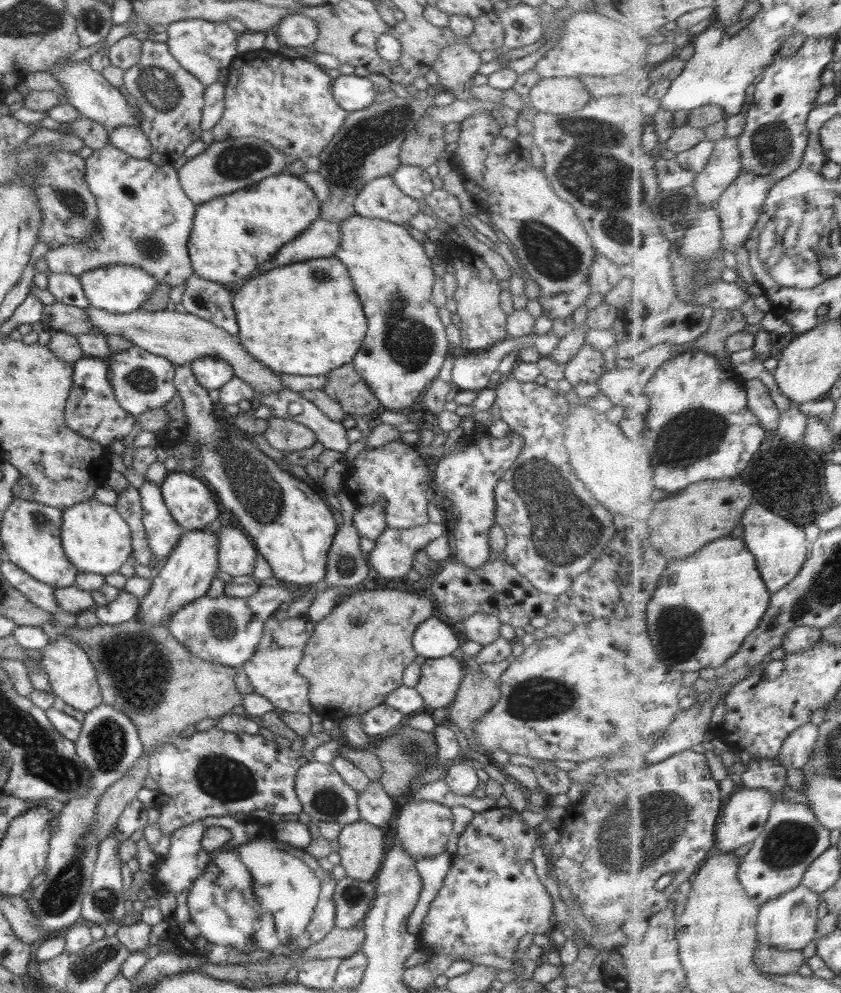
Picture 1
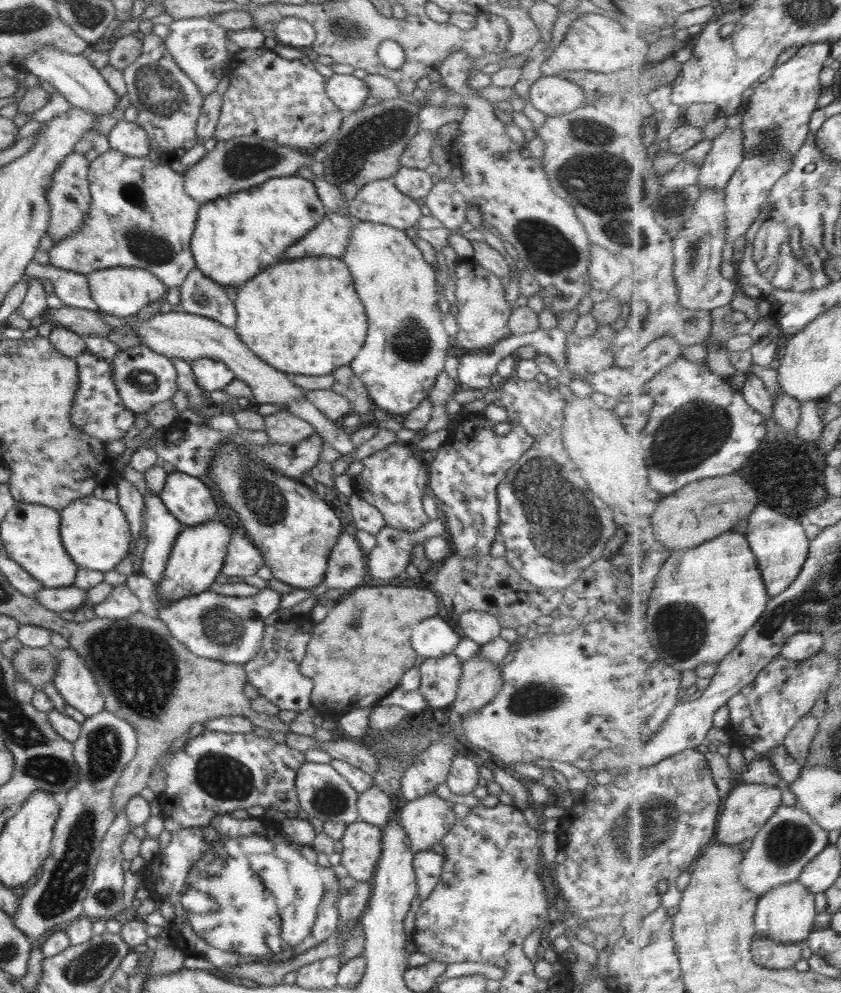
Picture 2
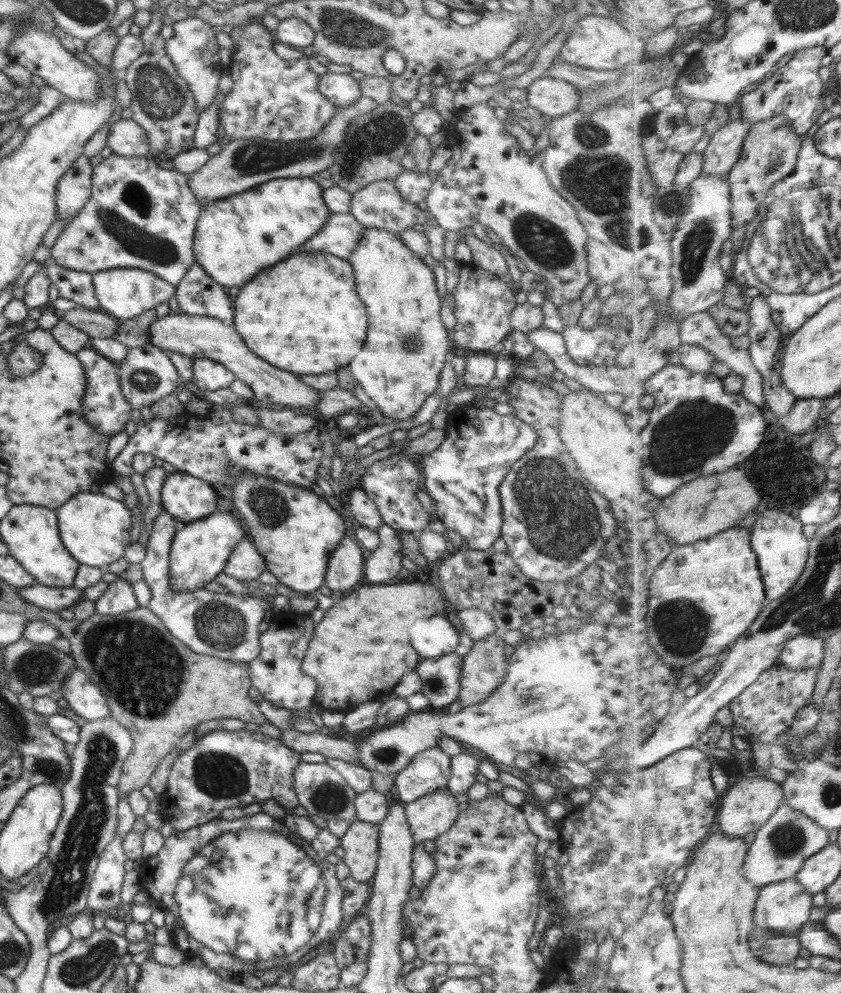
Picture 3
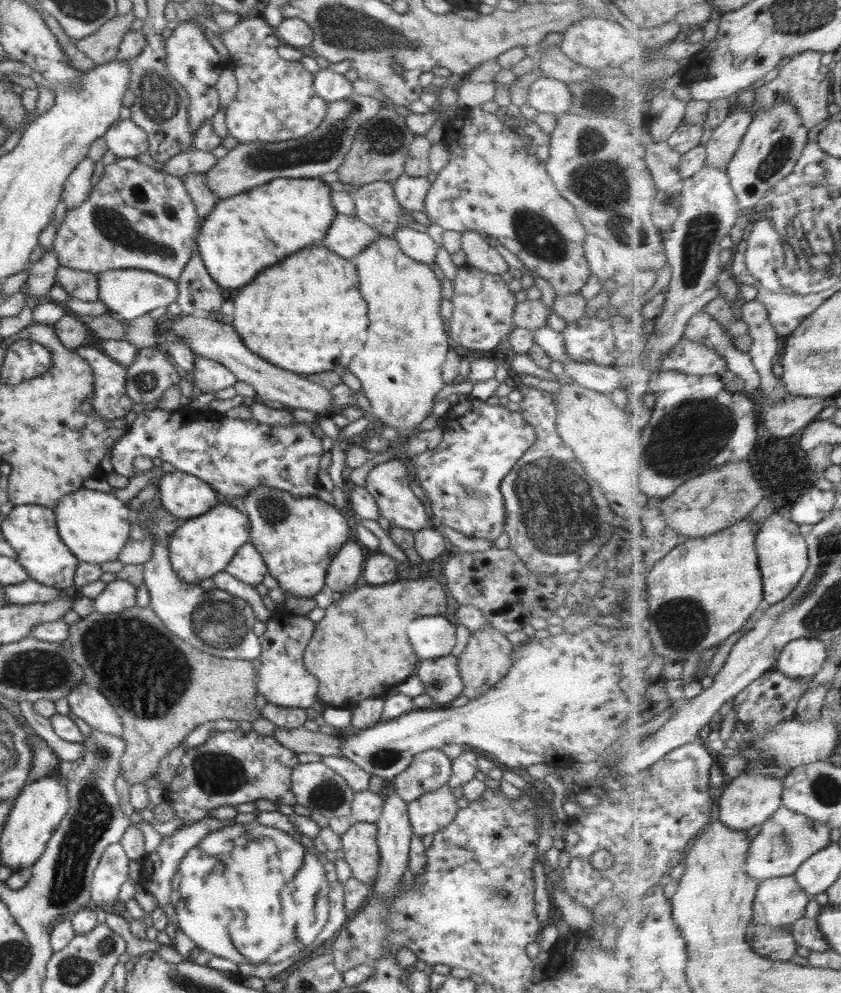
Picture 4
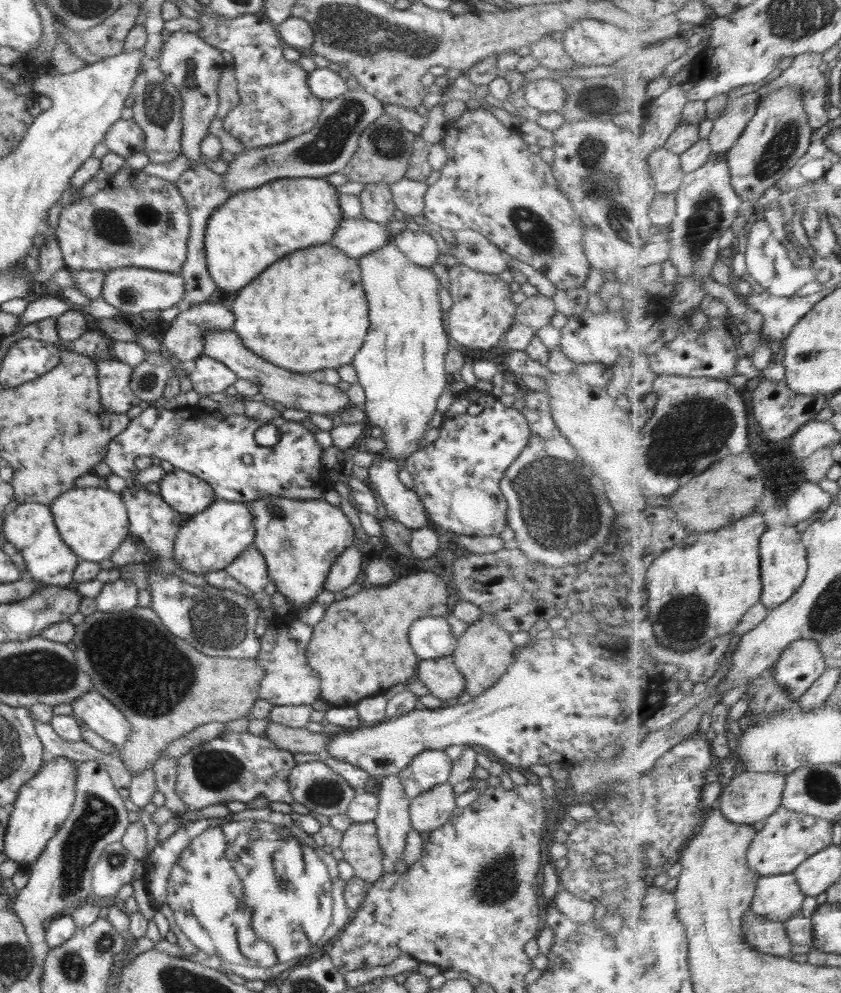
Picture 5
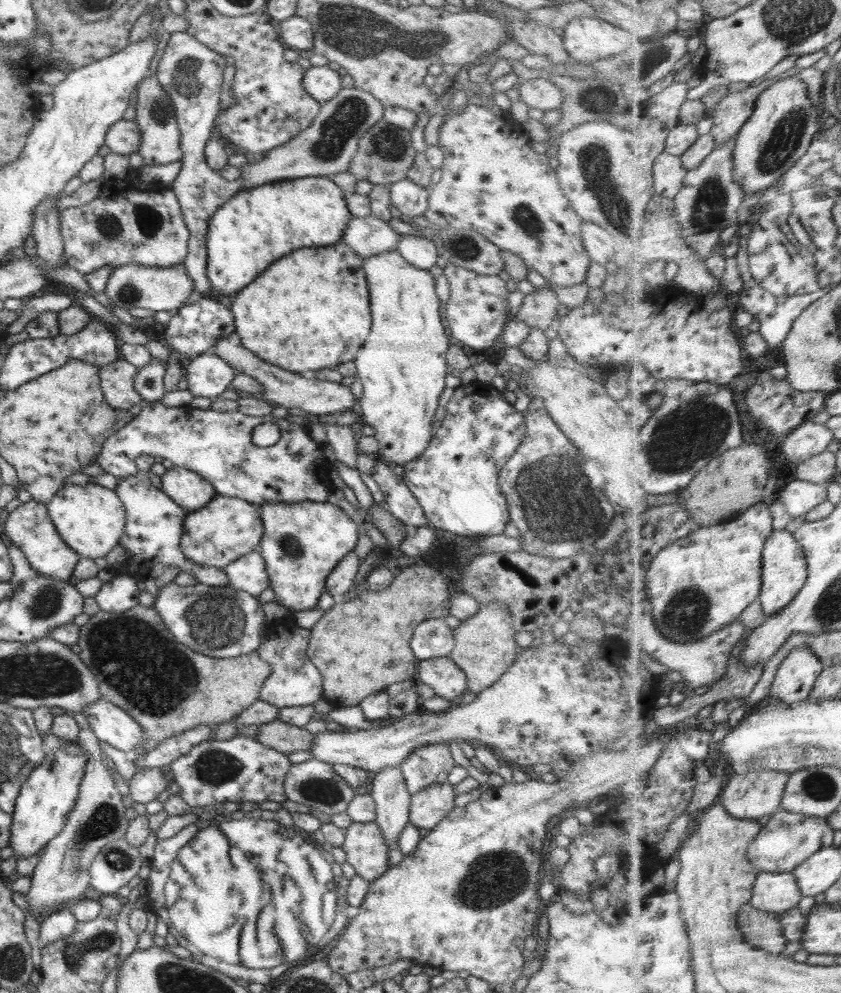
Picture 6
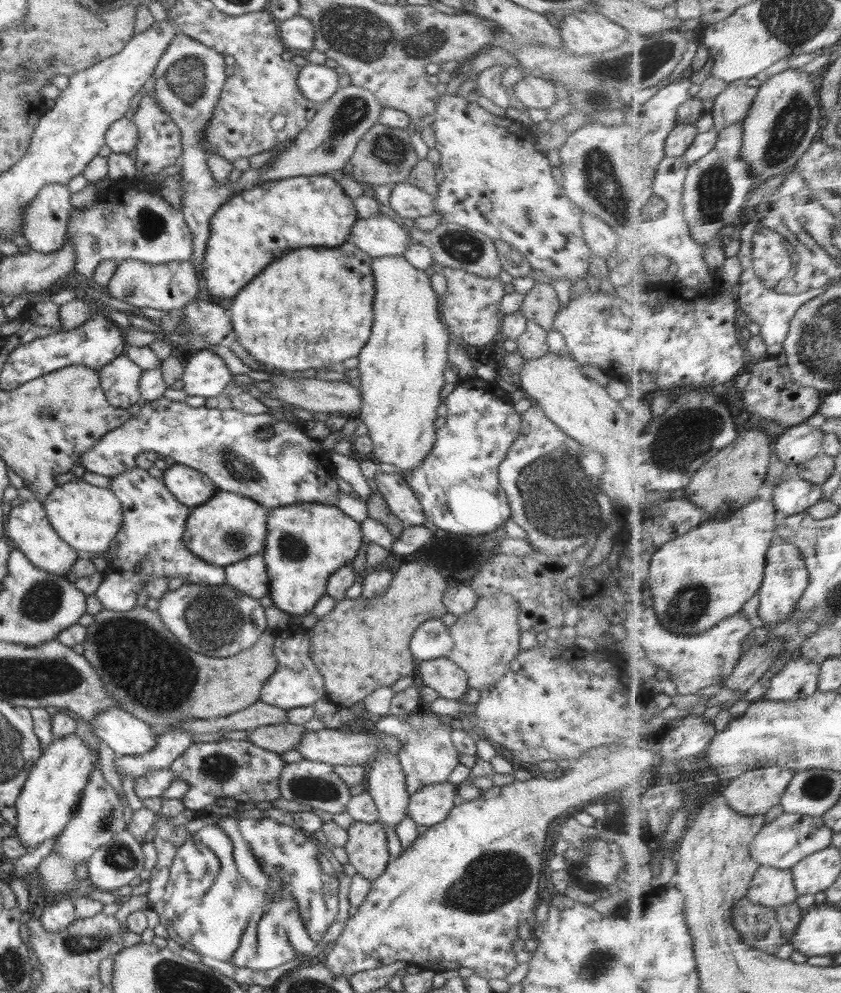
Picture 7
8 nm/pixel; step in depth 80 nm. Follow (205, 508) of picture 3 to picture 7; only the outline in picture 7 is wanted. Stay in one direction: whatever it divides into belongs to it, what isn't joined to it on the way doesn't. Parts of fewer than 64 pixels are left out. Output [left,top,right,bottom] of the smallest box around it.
[163,463,219,507]

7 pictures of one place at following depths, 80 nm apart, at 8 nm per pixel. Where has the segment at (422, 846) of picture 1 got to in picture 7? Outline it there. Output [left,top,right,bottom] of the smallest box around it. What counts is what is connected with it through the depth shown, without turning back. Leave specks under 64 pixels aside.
[407,782,457,826]

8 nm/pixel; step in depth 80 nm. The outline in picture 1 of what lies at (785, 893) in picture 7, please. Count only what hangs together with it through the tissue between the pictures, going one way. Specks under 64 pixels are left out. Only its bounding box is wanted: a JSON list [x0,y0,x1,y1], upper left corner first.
[759,884,821,950]

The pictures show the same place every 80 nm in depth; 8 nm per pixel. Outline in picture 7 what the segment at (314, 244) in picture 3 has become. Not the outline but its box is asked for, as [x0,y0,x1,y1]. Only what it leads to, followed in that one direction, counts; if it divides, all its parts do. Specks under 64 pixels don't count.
[347,213,409,259]

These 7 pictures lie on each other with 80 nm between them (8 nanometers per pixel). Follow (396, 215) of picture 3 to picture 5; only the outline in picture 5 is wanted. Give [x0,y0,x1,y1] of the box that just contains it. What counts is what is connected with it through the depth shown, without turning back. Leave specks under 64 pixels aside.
[358,183,396,235]

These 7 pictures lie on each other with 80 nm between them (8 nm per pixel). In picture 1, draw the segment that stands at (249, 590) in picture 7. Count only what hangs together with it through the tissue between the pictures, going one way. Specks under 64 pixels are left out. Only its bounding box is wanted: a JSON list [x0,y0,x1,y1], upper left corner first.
[216,524,256,576]

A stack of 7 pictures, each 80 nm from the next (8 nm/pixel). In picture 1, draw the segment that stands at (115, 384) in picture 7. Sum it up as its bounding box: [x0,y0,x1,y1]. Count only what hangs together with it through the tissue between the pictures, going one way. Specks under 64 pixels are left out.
[64,357,136,447]

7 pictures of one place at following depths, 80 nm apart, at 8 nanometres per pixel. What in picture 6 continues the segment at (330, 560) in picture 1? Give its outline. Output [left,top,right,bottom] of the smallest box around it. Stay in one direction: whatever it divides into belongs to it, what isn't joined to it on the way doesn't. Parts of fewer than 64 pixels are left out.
[325,551,361,599]

